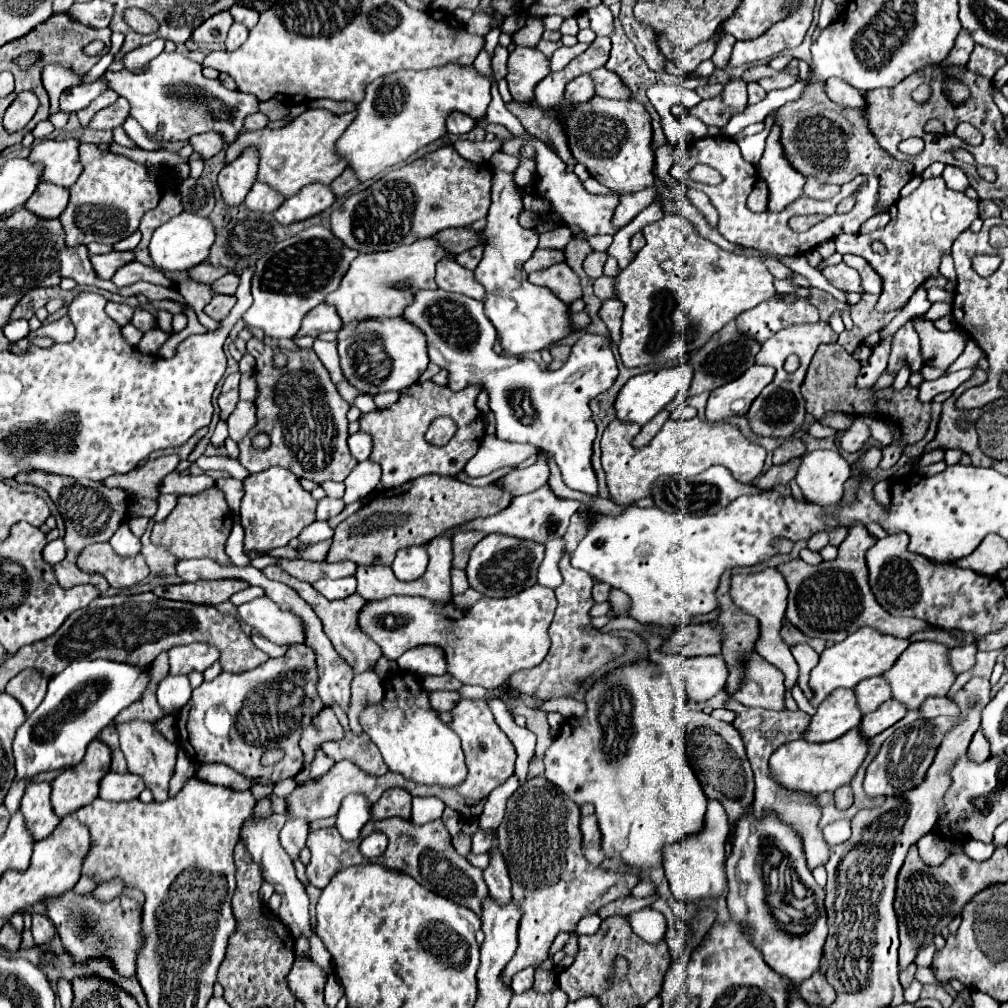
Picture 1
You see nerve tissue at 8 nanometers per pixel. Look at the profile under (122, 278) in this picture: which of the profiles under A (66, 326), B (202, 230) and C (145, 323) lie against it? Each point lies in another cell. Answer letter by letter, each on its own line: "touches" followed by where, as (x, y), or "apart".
A: apart
B: touches (159, 269)
C: apart

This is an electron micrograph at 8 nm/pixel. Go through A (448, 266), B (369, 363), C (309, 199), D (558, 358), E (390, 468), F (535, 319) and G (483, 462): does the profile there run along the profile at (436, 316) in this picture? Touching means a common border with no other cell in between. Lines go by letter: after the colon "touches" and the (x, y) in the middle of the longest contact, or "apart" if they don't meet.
A: touches (459, 293)
B: touches (421, 331)
C: apart
D: touches (562, 365)
E: touches (465, 386)
F: touches (488, 319)
G: touches (516, 441)

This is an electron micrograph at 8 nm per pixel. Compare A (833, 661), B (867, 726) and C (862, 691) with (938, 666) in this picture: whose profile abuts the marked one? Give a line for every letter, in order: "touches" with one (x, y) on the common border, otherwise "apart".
A: touches (898, 657)
B: touches (900, 703)
C: touches (888, 684)

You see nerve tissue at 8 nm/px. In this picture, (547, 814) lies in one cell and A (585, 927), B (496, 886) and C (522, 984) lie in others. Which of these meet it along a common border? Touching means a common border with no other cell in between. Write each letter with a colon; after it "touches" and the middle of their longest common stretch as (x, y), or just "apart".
A: touches (583, 917)
B: touches (507, 869)
C: touches (519, 971)

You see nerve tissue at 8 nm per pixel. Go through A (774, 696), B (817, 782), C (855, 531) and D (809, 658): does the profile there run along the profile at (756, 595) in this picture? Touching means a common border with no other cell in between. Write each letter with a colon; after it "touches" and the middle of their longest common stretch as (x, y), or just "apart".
A: touches (773, 665)
B: apart
C: touches (788, 590)
D: touches (796, 662)

